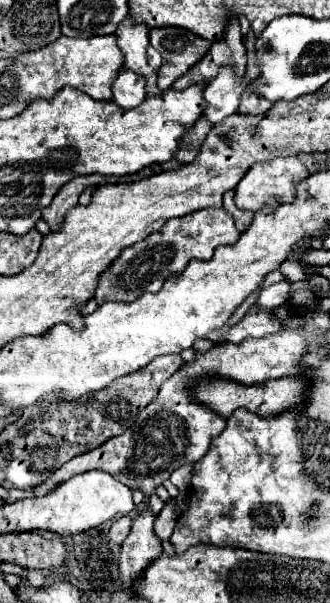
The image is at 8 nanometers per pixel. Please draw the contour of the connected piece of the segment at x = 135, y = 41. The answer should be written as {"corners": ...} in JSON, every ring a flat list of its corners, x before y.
{"corners":[[128,16,116,30,116,40,118,40,118,48,122,50,124,58,126,58,126,66,134,68,138,74,146,76,146,92,148,94,156,94,158,86,156,86,156,74,154,70,150,70,148,62,146,62,146,48,150,46,148,42,148,26,142,22,134,22,132,16]]}

